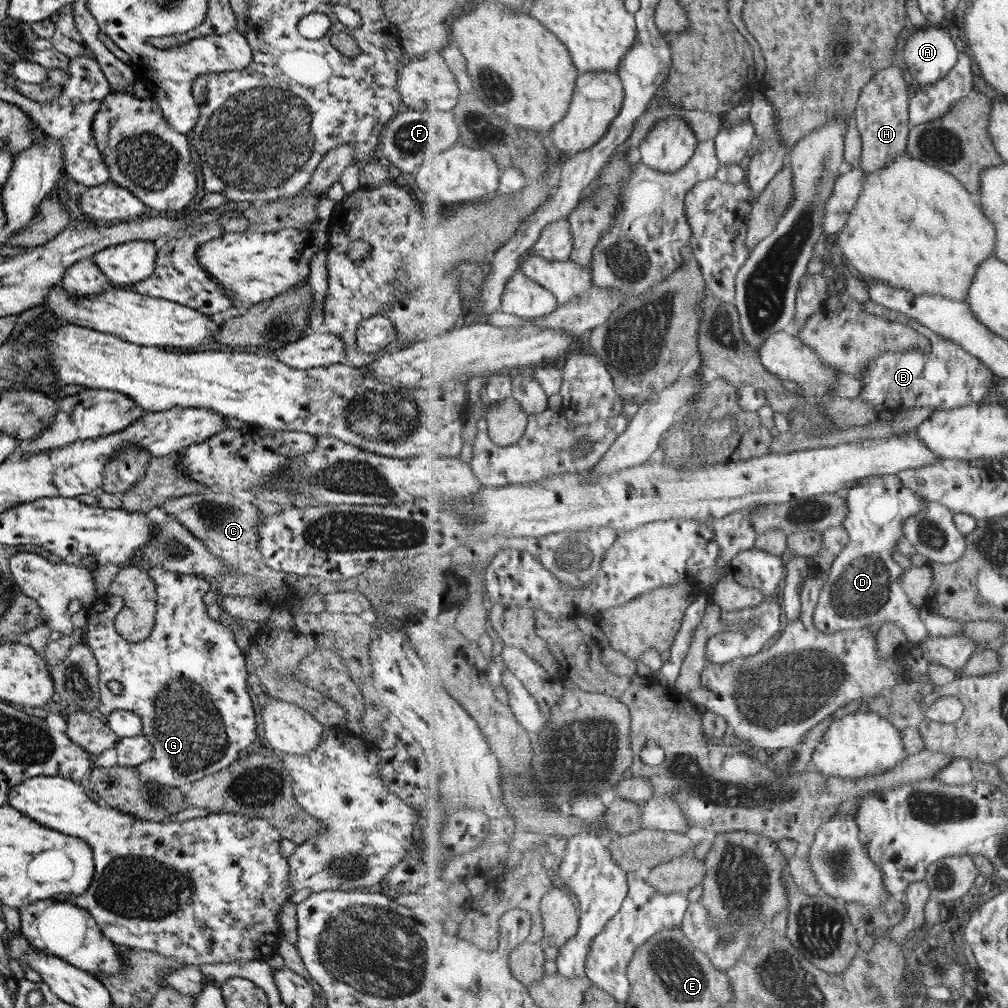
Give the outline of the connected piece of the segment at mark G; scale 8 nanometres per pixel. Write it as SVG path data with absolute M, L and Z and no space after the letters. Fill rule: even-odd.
M151 567L147 572L153 579L156 588L154 623L147 639L137 643L131 643L130 641L123 640L120 635L117 635L114 626L115 615L119 612L120 608L123 608L123 600L117 595L101 594L98 595L95 600L91 600L90 606L85 608L86 622L84 628L85 635L87 636L83 638L83 645L85 645L85 647L91 651L93 657L95 657L95 663L97 664L98 669L97 686L99 705L97 705L96 714L104 718L113 711L125 710L139 717L139 720L141 721L140 734L149 741L152 751L151 756L145 762L142 762L135 767L137 774L139 774L139 778L145 780L146 784L155 782L155 784L162 784L164 786L182 787L183 785L188 785L194 781L203 779L205 776L214 774L223 768L227 768L231 762L235 762L237 754L239 754L243 748L247 748L251 743L256 743L257 737L255 734L255 716L253 713L252 701L245 689L248 687L249 683L250 667L246 660L246 653L239 651L229 628L219 624L216 620L211 620L206 613L203 596L205 596L209 590L209 583L207 583L204 578L171 572L161 567ZM110 681L116 681L121 685L121 688L123 689L121 695L115 696L110 693L109 689L105 686Z

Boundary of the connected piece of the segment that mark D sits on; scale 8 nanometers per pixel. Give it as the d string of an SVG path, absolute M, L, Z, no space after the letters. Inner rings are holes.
M886 474L858 479L847 497L850 514L843 526L849 531L849 544L838 554L834 565L829 569L829 580L825 583L814 612L814 624L821 632L835 634L846 630L858 631L859 628L872 627L879 630L885 623L895 623L905 632L908 642L920 643L930 635L919 609L912 606L901 586L903 568L893 560L893 550L905 537L906 520L918 515L926 507L927 500L907 488L899 475Z

